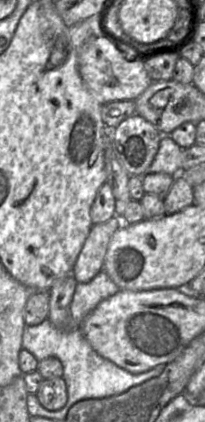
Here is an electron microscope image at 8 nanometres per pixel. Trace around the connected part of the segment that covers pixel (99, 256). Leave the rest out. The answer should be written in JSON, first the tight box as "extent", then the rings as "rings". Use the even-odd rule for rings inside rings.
{"extent":[72,215,122,283],"rings":[[[115,215],[104,223],[92,225],[72,271],[78,283],[90,282],[103,269],[110,239],[122,224]]]}

